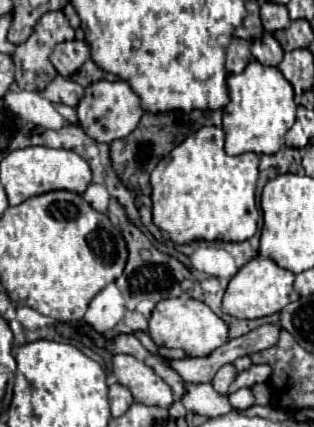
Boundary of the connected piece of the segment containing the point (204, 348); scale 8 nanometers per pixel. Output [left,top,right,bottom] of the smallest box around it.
[149,296,229,356]

